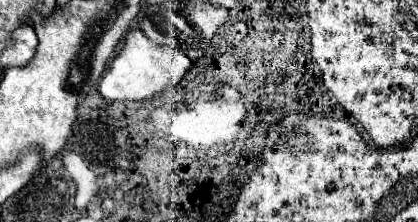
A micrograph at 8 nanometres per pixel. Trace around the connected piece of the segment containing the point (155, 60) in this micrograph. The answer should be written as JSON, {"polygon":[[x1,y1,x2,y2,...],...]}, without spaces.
{"polygon":[[129,31,125,49,111,61,107,71,99,81,99,91,105,101,145,101,153,95,165,91,167,87,179,85,183,77,189,73,191,61,183,51,177,51,167,45,153,43,143,35,143,31]]}

